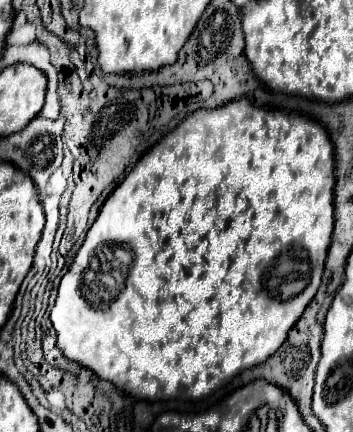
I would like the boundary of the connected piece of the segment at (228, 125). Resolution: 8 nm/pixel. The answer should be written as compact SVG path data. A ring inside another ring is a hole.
M244 98L214 110L198 110L145 152L100 208L100 214L88 230L74 262L62 276L58 298L50 312L50 322L58 334L56 346L68 360L90 368L98 378L112 382L116 388L134 398L166 400L180 390L192 398L206 396L224 386L240 370L266 362L284 344L290 328L302 316L320 286L332 226L334 146L320 122L296 112L258 108ZM272 298L280 298L280 304L272 304Z

